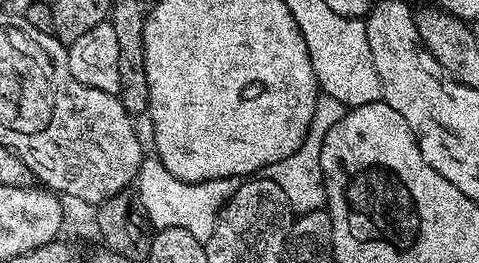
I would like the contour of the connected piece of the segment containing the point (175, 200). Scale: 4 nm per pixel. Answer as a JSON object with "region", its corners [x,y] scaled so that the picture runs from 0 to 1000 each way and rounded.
{"region":[[[305,601],[292,620],[288,673],[288,741],[294,783],[309,821],[309,840],[319,871],[378,867],[397,875],[405,905],[432,920],[443,901],[443,878],[451,856],[451,829],[459,817],[459,795],[468,772],[503,707],[503,688],[493,677],[455,677],[430,692],[380,692],[338,631],[338,616],[324,601]]]}

